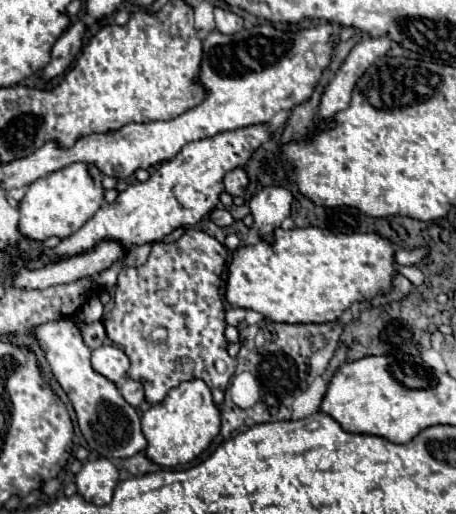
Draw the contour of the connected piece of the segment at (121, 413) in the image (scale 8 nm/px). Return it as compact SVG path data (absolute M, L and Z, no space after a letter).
M72 318L54 320L34 328L34 334L38 336L40 346L44 346L48 362L76 410L78 426L84 440L88 442L88 448L94 452L102 452L98 456L108 460L130 458L142 452L148 446L148 442L142 434L138 410L134 406L128 406L128 402L124 402L114 382L94 372L90 364L90 348L82 342L82 334L76 322Z

